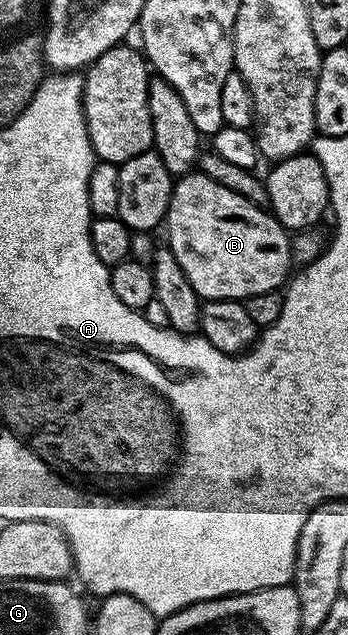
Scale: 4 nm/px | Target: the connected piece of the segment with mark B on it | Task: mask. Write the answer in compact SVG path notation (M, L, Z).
M200 171L185 173L175 180L165 229L165 244L172 255L176 255L176 263L180 263L184 275L188 275L188 283L192 283L199 297L206 301L245 302L252 295L281 290L291 276L292 237L288 230L263 206L254 205L244 195L236 195L236 191L228 191L228 187L220 187L220 183L208 179L208 175Z

